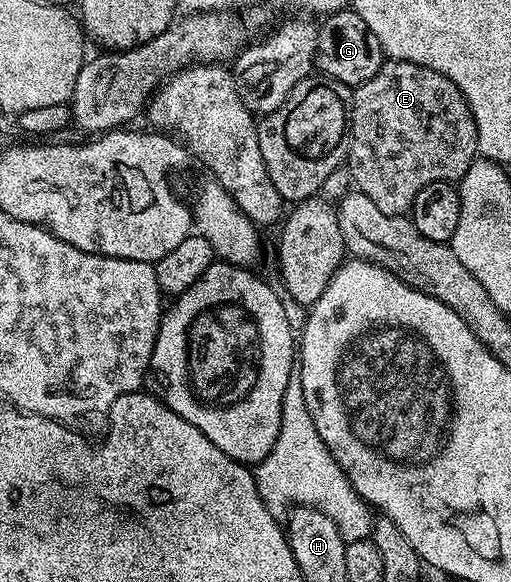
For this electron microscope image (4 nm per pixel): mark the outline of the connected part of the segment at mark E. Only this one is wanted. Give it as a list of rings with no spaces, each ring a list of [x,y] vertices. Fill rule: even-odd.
[[[387,59],[384,60],[383,66],[377,71],[377,75],[373,75],[373,79],[354,86],[353,92],[355,98],[351,104],[351,142],[349,143],[345,169],[351,172],[351,177],[355,180],[354,188],[360,193],[369,195],[369,199],[373,199],[373,204],[381,211],[385,211],[385,215],[401,217],[410,214],[411,207],[415,203],[415,197],[425,187],[429,187],[429,183],[441,183],[442,181],[458,183],[465,175],[465,171],[469,171],[469,167],[477,160],[479,152],[477,147],[477,123],[473,119],[473,111],[469,107],[465,95],[461,95],[458,87],[445,75],[417,63]]]

